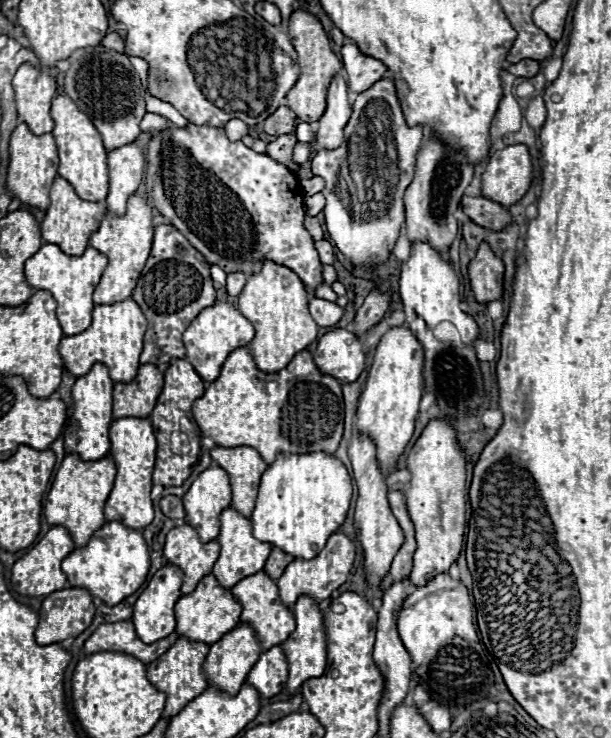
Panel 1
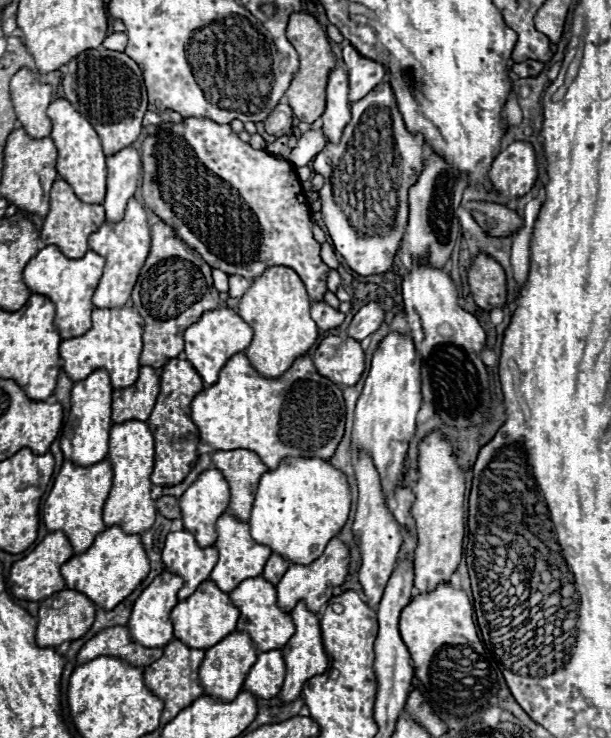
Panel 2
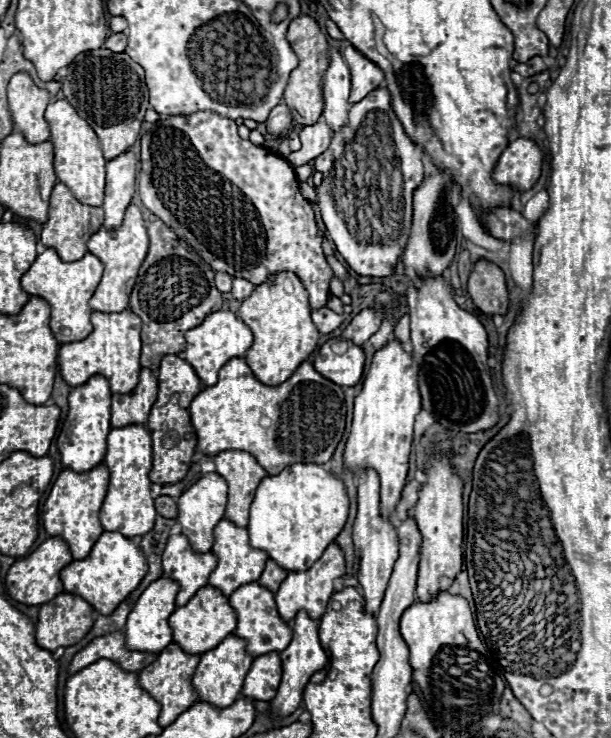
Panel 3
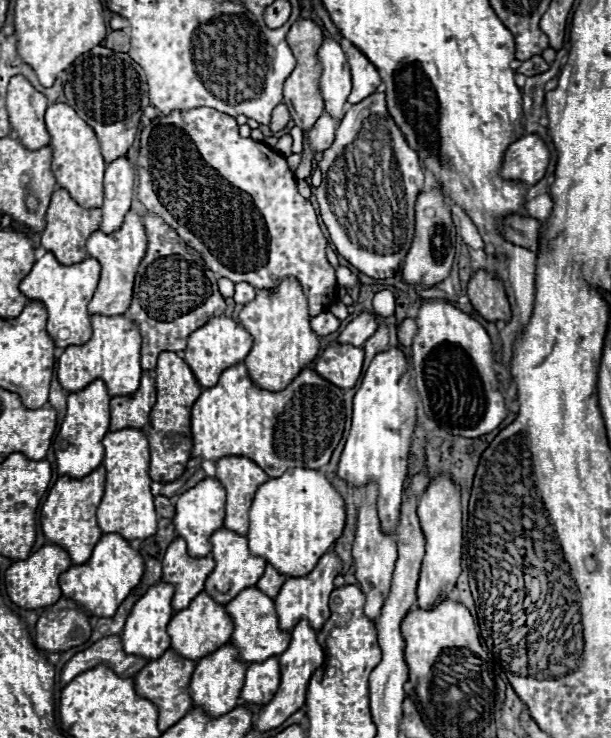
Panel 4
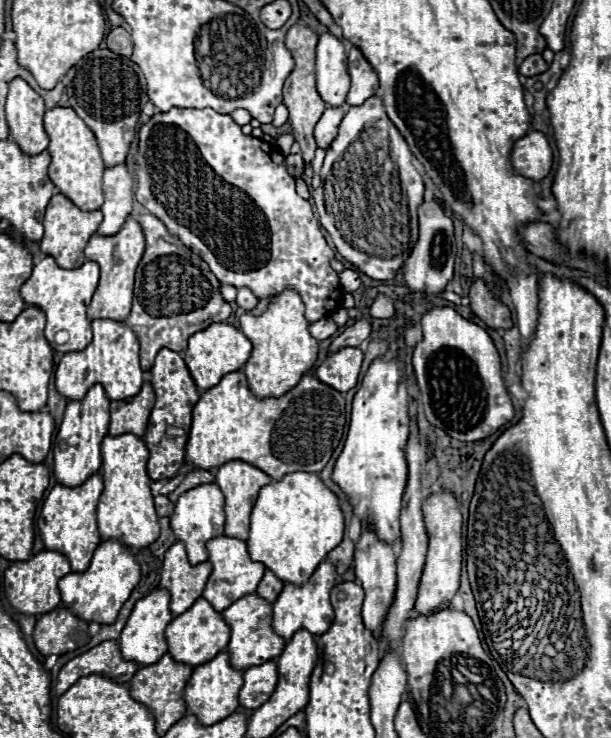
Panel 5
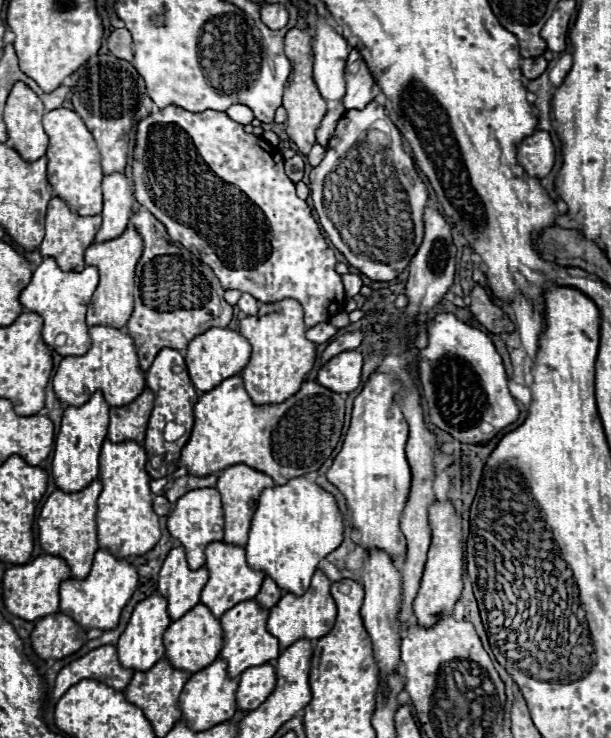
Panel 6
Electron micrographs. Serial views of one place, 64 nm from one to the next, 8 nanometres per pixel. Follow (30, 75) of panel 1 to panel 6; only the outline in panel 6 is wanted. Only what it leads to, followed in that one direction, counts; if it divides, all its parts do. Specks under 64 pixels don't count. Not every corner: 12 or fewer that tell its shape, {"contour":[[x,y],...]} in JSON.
{"contour":[[24,82],[6,100],[12,146],[28,162],[44,156],[42,100]]}

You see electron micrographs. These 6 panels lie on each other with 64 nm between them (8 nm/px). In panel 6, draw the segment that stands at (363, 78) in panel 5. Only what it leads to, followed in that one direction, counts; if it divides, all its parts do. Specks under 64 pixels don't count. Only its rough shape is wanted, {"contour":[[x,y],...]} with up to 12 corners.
{"contour":[[358,50],[346,62],[346,110],[362,110],[376,86]]}

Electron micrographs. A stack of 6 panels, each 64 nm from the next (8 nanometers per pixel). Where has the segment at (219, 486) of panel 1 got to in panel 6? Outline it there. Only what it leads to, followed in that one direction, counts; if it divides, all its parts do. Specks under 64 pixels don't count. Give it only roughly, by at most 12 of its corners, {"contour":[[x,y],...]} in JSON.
{"contour":[[216,488],[186,492],[168,516],[190,568],[206,564],[204,548],[224,538]]}

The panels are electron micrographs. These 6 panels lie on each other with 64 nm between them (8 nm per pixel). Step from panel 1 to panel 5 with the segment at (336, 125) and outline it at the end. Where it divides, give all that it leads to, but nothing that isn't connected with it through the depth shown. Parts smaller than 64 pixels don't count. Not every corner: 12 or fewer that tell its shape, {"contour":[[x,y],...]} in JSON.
{"contour":[[330,32],[316,48],[316,82],[330,108],[350,90],[344,44]]}

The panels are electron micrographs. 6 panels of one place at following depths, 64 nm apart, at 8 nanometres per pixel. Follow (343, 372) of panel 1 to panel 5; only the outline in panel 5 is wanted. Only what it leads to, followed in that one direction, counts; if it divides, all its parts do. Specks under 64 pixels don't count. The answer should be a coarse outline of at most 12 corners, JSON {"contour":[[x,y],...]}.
{"contour":[[340,348],[324,358],[316,376],[348,392],[358,384],[358,348]]}

